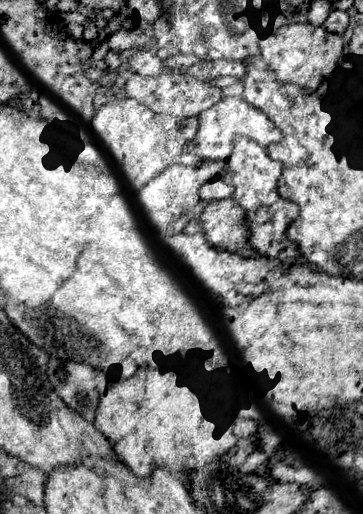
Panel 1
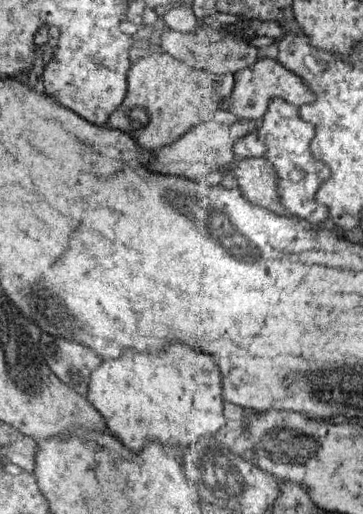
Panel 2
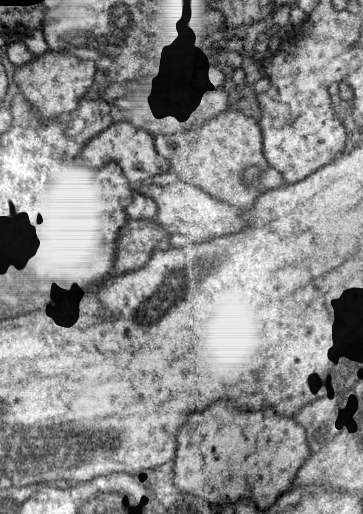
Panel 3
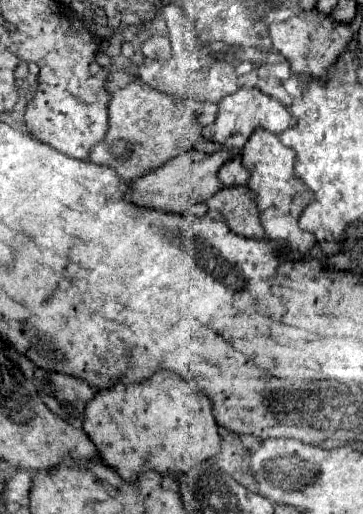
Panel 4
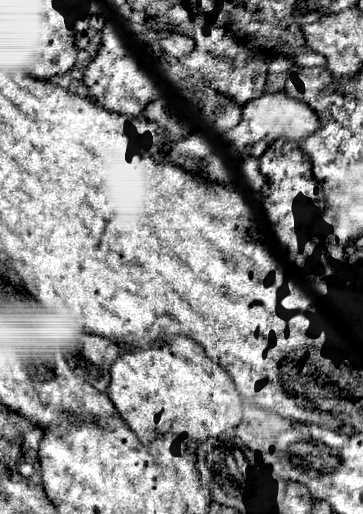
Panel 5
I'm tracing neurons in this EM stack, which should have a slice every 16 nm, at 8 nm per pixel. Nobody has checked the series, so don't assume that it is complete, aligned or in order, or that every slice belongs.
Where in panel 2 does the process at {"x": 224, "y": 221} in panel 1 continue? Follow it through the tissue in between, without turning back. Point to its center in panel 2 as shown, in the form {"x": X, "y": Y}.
{"x": 258, "y": 181}

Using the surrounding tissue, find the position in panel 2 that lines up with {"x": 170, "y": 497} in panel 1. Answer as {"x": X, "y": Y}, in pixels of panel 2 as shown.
{"x": 163, "y": 472}

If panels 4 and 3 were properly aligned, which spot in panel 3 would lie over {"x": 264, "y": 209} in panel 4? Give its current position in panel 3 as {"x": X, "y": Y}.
{"x": 113, "y": 245}

